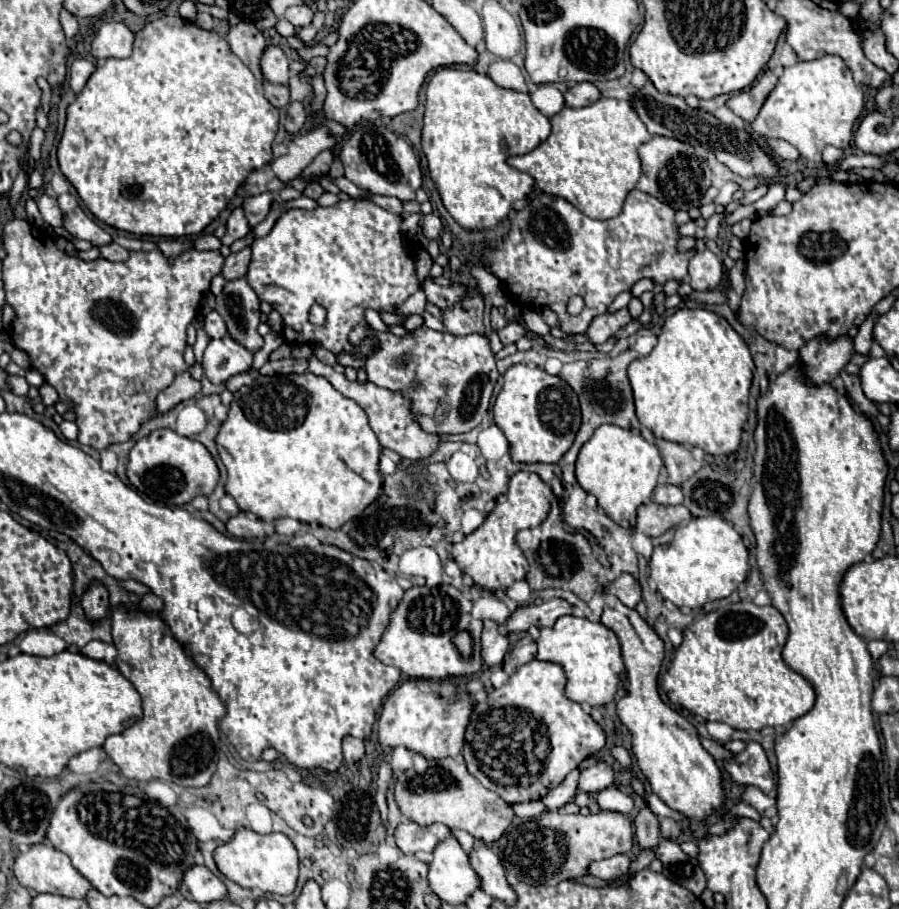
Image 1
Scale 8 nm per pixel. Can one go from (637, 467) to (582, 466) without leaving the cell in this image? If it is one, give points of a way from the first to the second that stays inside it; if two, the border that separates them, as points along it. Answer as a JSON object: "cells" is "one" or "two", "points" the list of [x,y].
{"cells":"one","points":[[633,462],[627,466],[610,475]]}

